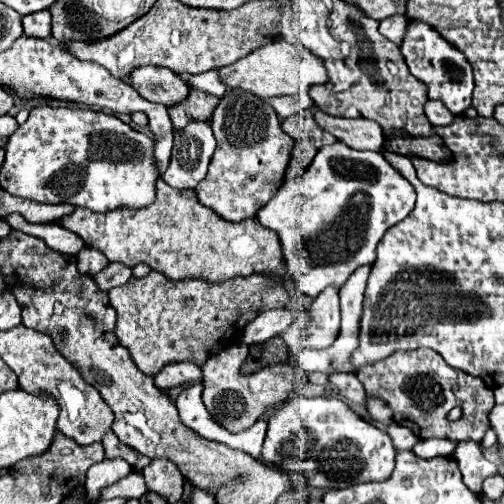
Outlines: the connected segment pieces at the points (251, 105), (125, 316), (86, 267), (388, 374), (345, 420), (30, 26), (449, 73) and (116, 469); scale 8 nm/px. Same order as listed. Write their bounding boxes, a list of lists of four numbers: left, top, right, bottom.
[[194,89,292,223],[108,271,290,375],[76,247,108,277],[358,349,494,441],[264,397,396,489],[22,11,50,37],[400,19,474,115],[86,459,132,501]]

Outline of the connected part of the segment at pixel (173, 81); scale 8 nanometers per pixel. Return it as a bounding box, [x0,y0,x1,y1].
[130,67,190,107]

